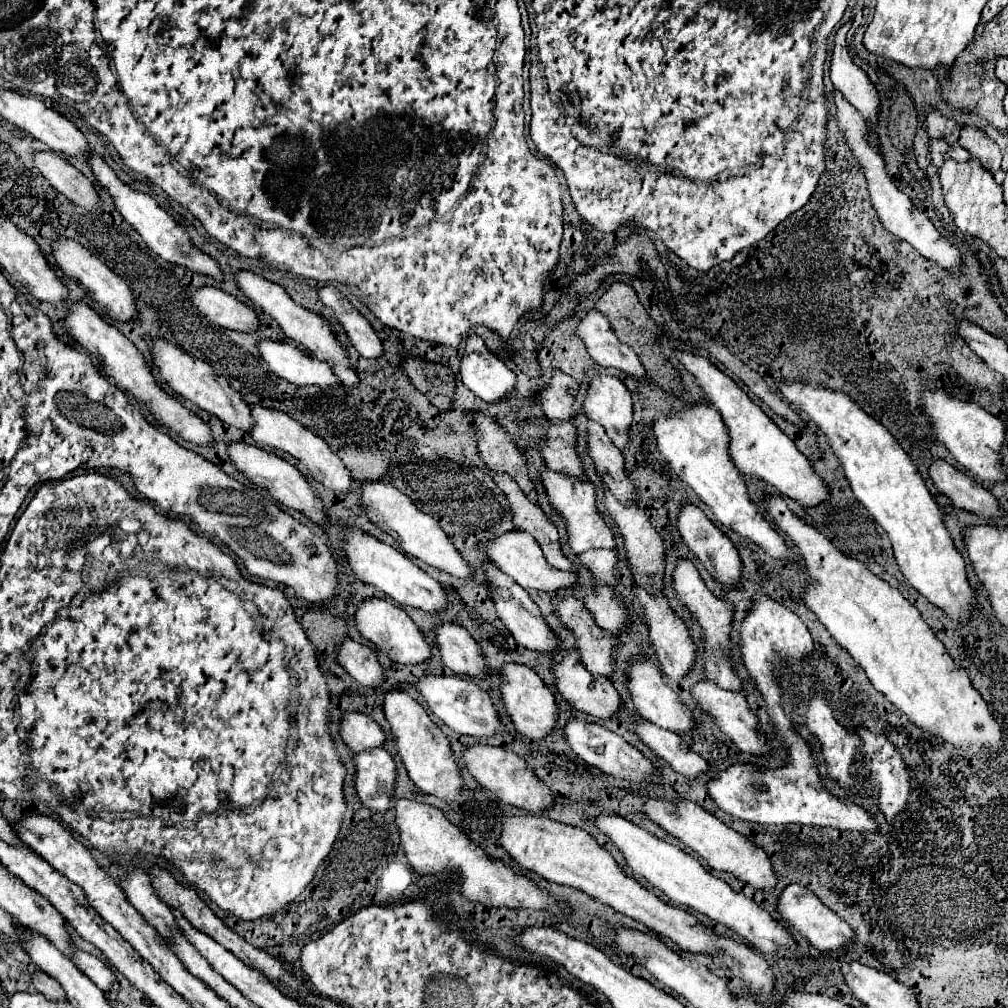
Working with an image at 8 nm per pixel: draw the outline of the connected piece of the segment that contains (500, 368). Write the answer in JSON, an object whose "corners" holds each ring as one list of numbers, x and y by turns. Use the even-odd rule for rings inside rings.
{"corners":[[470,335,460,359,460,379,482,401,496,403,514,389,516,375,486,349,482,337]]}

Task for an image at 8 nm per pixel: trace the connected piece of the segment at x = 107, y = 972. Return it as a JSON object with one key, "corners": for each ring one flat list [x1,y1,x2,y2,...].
{"corners":[[76,949,74,955,72,955,72,961,76,963,76,967,84,975,88,975,98,985,98,989,108,991,112,987,112,983,114,983,114,971,106,963,102,963,98,957]]}

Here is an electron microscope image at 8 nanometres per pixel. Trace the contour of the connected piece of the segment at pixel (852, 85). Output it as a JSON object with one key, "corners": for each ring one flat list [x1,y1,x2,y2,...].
{"corners":[[846,21,836,31,834,47,832,47,830,79,832,79,834,87,840,89,840,93,846,97,846,101,850,101,870,125,876,121,878,93,876,93,874,85,870,83,868,75,852,63,852,59,846,51,846,33,850,27,852,27,852,21]]}

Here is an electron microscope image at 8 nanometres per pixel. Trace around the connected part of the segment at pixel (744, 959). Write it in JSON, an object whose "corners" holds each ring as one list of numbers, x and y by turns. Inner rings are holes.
{"corners":[[534,813,510,815,502,821,498,845,502,849,506,849,508,855,520,867,534,871,536,875,540,875,546,881,576,887,576,889,588,893,590,897,614,907,616,911,632,917,634,921,640,921,642,925,646,925,654,933,672,939,684,951,710,953,710,955,726,951,726,959,722,959,722,963,726,967,730,967,734,971,734,975,738,975,742,981,746,981,752,989,752,993,770,993,772,991,774,975,772,975,772,969,768,967,764,957,756,955,752,949,748,949,746,945,742,945,738,941,714,935,708,927,698,923,696,917,692,917,684,909,672,907,672,905,666,905,664,901,660,901,652,891,644,889,636,879,624,875,624,871,612,859,612,855,606,849,602,849,596,843,596,839,590,837,584,829,564,825,558,821,552,821,544,815,534,815]]}

